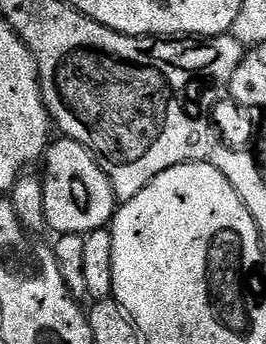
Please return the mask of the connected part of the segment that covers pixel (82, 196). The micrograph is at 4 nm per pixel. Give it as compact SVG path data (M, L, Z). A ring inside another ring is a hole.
M56 137L41 159L41 177L45 194L46 229L60 234L91 234L102 230L115 216L117 199L111 181L101 172L99 159L72 138Z

